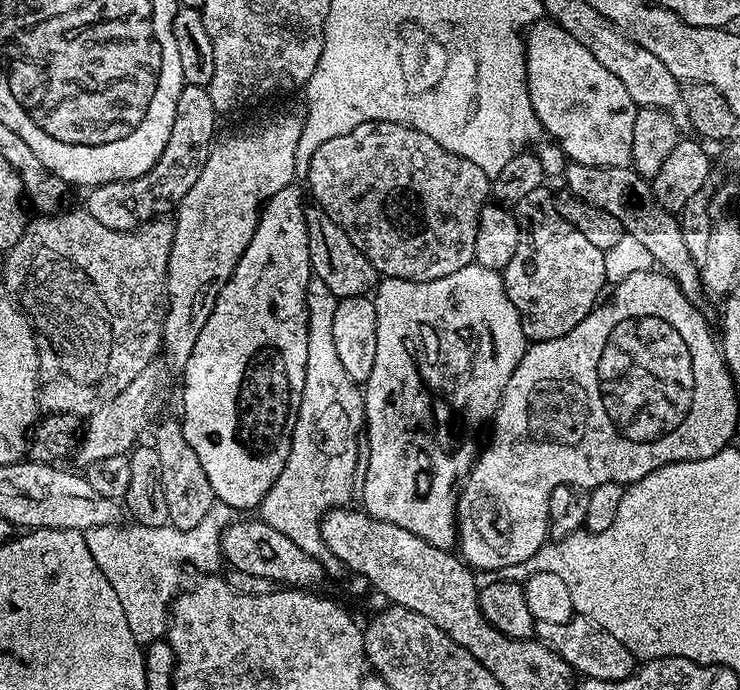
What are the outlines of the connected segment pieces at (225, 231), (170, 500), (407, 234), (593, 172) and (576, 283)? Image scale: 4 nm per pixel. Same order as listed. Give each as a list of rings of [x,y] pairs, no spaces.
[[[303,115],[276,116],[265,124],[256,124],[253,128],[246,129],[245,132],[232,132],[225,140],[217,139],[206,158],[205,169],[202,174],[198,174],[198,182],[191,186],[178,203],[178,211],[174,216],[174,242],[170,246],[166,278],[168,302],[164,308],[162,326],[162,360],[164,356],[163,363],[168,363],[176,374],[183,373],[190,358],[190,350],[194,350],[194,342],[198,342],[198,334],[202,334],[202,326],[206,326],[206,318],[210,318],[214,310],[220,288],[232,277],[246,246],[250,246],[250,238],[254,238],[254,230],[260,221],[260,209],[270,197],[278,194],[278,190],[297,179],[294,150],[296,143],[302,138],[303,129]]]
[[[179,419],[164,420],[157,426],[154,446],[158,450],[158,467],[162,470],[162,495],[166,498],[168,524],[178,530],[190,530],[198,526],[212,504],[217,502],[210,478],[206,478],[206,470],[202,470],[198,454],[194,454],[190,442],[186,442],[184,426]]]
[[[381,120],[362,122],[362,126],[354,126],[350,134],[330,138],[330,142],[322,142],[322,146],[314,150],[310,158],[310,170],[306,183],[308,183],[307,191],[310,196],[310,191],[312,191],[312,196],[316,199],[313,200],[315,207],[330,214],[330,218],[334,218],[334,222],[338,222],[338,226],[346,230],[350,242],[354,242],[354,246],[358,246],[358,250],[362,250],[362,254],[370,258],[370,262],[381,277],[390,280],[430,282],[434,278],[446,278],[446,274],[454,274],[454,270],[462,270],[462,266],[474,261],[474,246],[478,238],[478,218],[482,214],[484,205],[490,200],[490,177],[480,167],[474,166],[474,162],[469,162],[467,158],[462,158],[458,154],[450,154],[450,150],[438,146],[438,142],[434,142],[434,138],[429,138],[427,134],[422,134],[422,130],[414,130],[398,122],[382,122]]]
[[[569,163],[562,177],[567,191],[590,206],[598,206],[598,210],[606,210],[622,222],[625,233],[642,242],[650,250],[655,263],[669,276],[675,284],[680,285],[682,294],[695,308],[707,309],[709,293],[704,286],[701,265],[690,254],[686,241],[682,238],[682,226],[677,213],[666,210],[654,198],[652,185],[645,177],[639,176],[631,166],[586,166]]]
[[[547,187],[533,190],[526,194],[526,198],[522,198],[522,202],[514,205],[514,215],[520,223],[520,241],[514,258],[510,258],[502,273],[506,294],[510,302],[514,302],[514,310],[518,310],[522,334],[528,342],[562,338],[562,334],[570,334],[570,330],[574,330],[574,326],[578,326],[582,318],[592,313],[601,299],[600,291],[606,287],[607,281],[605,253],[598,250],[598,246],[593,246],[577,228],[570,226],[570,222],[566,222],[562,214],[558,214],[556,197],[548,191]]]

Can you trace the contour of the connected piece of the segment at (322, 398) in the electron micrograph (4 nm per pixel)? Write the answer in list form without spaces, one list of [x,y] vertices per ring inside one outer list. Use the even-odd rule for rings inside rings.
[[[309,280],[306,294],[306,382],[292,431],[290,456],[286,458],[286,466],[282,466],[282,474],[278,474],[278,482],[270,486],[266,498],[258,506],[259,519],[274,526],[274,530],[282,530],[286,538],[298,542],[306,554],[321,562],[327,561],[330,553],[324,544],[320,523],[324,521],[324,513],[353,503],[358,465],[362,460],[362,433],[365,431],[361,385],[347,377],[334,347],[337,299],[320,280]]]

